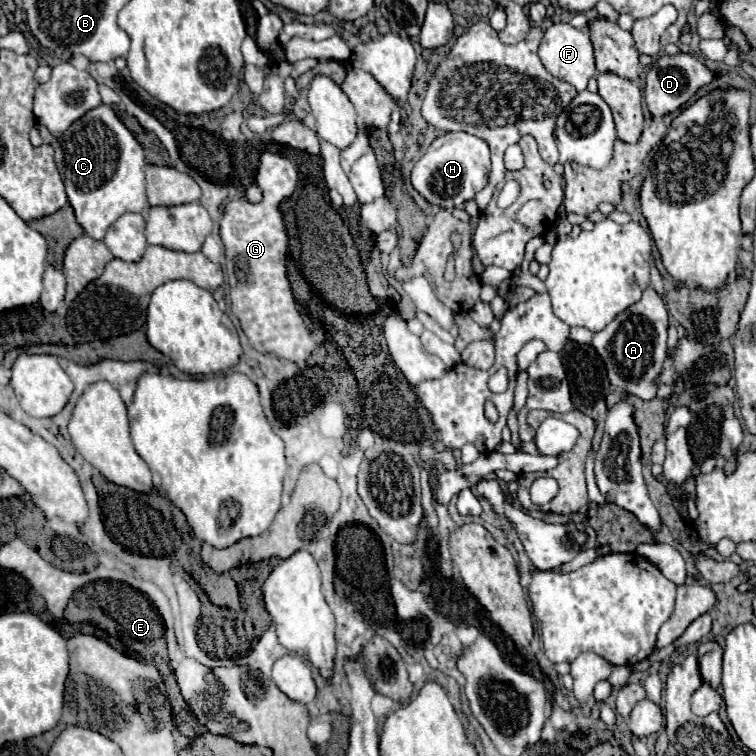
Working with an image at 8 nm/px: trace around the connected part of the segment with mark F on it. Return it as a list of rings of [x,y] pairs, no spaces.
[[[554,23],[546,29],[544,39],[538,47],[538,57],[542,65],[546,67],[548,73],[554,77],[572,83],[578,91],[584,91],[590,77],[596,75],[596,65],[594,65],[594,55],[592,55],[592,43],[586,31],[580,31],[568,23]]]

